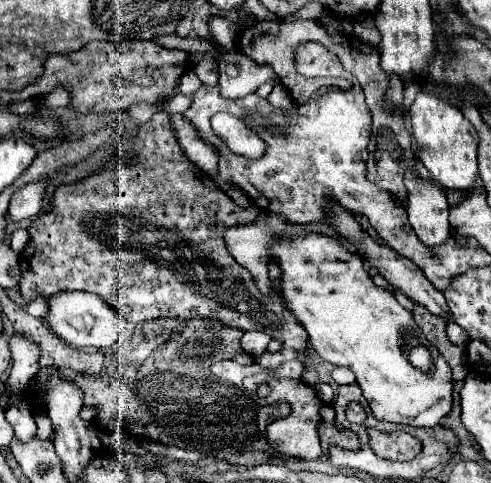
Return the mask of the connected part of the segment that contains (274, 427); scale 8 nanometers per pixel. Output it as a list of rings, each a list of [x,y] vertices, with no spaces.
[[[270,378],[268,386],[272,388],[270,402],[290,402],[290,406],[292,406],[292,414],[290,416],[268,424],[266,438],[268,438],[270,446],[274,446],[284,456],[294,456],[294,458],[302,458],[302,460],[320,458],[322,448],[320,448],[318,424],[322,424],[320,410],[324,406],[324,402],[318,398],[316,390],[312,386],[306,386],[300,380],[292,380],[292,378],[280,378],[280,380],[278,378]]]

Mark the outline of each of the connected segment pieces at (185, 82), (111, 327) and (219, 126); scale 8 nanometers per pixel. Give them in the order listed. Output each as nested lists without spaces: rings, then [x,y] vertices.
[[[188,68],[188,70],[182,74],[182,78],[180,78],[180,94],[192,96],[200,86],[202,86],[202,82],[200,82],[198,76],[194,74],[194,70]]]
[[[58,292],[46,298],[46,304],[48,304],[48,314],[44,318],[46,328],[68,346],[108,348],[114,342],[118,342],[124,330],[124,320],[114,312],[114,308],[110,308],[102,298],[90,292]]]
[[[224,112],[216,113],[211,118],[211,124],[214,132],[226,142],[226,146],[232,152],[248,158],[262,156],[266,144],[250,128],[246,128],[244,122],[238,120],[236,116]]]

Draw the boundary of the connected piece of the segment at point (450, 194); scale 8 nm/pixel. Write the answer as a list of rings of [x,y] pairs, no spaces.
[[[444,188],[444,194],[448,198],[448,204],[450,206],[458,206],[462,200],[466,200],[470,196],[470,190],[450,190],[450,188]]]

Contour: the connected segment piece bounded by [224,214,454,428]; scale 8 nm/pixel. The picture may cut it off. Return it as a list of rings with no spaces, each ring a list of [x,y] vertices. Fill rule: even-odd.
[[[266,214],[266,218],[262,216],[262,220],[258,222],[254,222],[252,226],[238,226],[238,228],[228,228],[226,232],[224,232],[224,236],[226,236],[226,246],[228,246],[228,252],[236,258],[236,260],[240,260],[240,264],[244,266],[244,268],[248,268],[250,272],[252,272],[252,276],[256,278],[256,284],[258,284],[258,288],[260,288],[260,292],[262,294],[270,294],[272,292],[272,286],[270,286],[270,280],[268,280],[268,260],[272,258],[276,264],[280,264],[280,268],[282,268],[282,284],[280,284],[280,294],[282,294],[282,298],[284,298],[284,302],[286,302],[286,306],[296,314],[296,318],[300,320],[300,324],[306,328],[306,332],[308,332],[308,342],[310,342],[310,346],[314,348],[314,352],[322,358],[322,360],[328,360],[328,362],[332,362],[332,364],[338,364],[338,366],[346,366],[346,368],[352,368],[352,372],[356,374],[356,380],[358,380],[358,386],[362,388],[362,396],[370,402],[370,408],[372,408],[372,412],[374,412],[374,416],[378,418],[378,420],[386,420],[386,422],[398,422],[398,424],[410,424],[410,426],[418,426],[418,428],[434,428],[434,426],[438,426],[450,412],[452,412],[452,402],[454,402],[454,398],[452,398],[452,388],[454,388],[454,380],[452,380],[452,368],[448,366],[448,362],[440,356],[440,352],[438,352],[438,348],[430,348],[430,342],[426,342],[426,338],[424,338],[424,334],[418,330],[418,326],[414,324],[414,320],[412,320],[412,314],[406,310],[406,308],[402,308],[398,302],[396,302],[396,298],[392,296],[392,294],[388,294],[384,288],[378,288],[378,286],[374,286],[374,282],[372,282],[372,278],[368,276],[368,272],[364,270],[364,264],[362,264],[362,260],[360,260],[360,256],[356,256],[356,254],[352,254],[352,252],[348,252],[338,240],[334,240],[332,236],[326,236],[326,234],[320,234],[320,232],[310,232],[310,230],[306,230],[306,228],[302,228],[302,226],[294,226],[294,224],[286,224],[286,220],[282,220],[282,216],[274,216],[274,214]],[[416,344],[424,344],[424,346],[428,346],[430,348],[430,352],[432,352],[432,360],[434,360],[434,368],[432,368],[432,372],[420,372],[418,368],[414,368],[410,362],[408,362],[408,352],[412,350],[412,346],[416,346]]]

